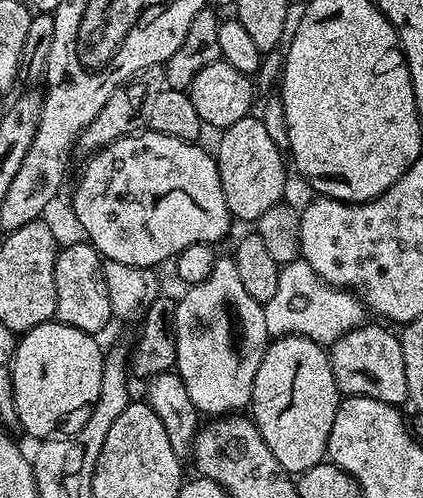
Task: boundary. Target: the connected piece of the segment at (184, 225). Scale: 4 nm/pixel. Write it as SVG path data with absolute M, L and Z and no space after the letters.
M143 130L132 136L122 136L116 142L108 146L99 148L97 152L89 157L90 160L82 168L82 177L78 180L78 185L74 188L74 216L78 219L78 224L82 227L85 239L102 255L103 261L115 260L124 262L124 266L136 266L137 268L154 268L167 260L173 261L188 246L197 244L217 245L218 240L222 240L230 232L232 217L228 210L228 202L224 198L224 186L220 182L220 170L218 161L213 155L210 156L201 148L201 143L172 138L168 134Z

